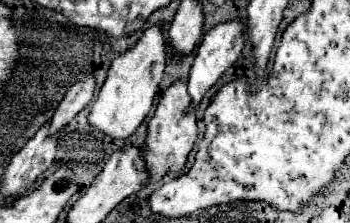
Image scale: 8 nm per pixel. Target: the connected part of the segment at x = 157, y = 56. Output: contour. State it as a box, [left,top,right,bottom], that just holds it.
[87,24,167,140]

